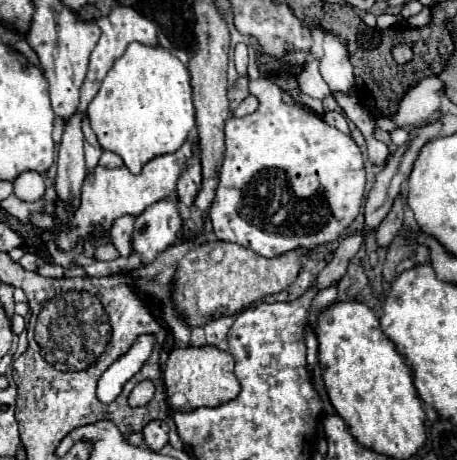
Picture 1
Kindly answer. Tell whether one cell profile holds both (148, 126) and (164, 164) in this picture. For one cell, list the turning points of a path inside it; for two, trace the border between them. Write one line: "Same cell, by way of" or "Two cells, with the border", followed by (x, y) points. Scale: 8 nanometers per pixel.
Two cells, with the border (124, 166), (131, 173), (138, 175), (151, 159), (159, 157), (159, 155), (175, 153), (175, 151), (178, 151), (183, 146), (187, 139)

